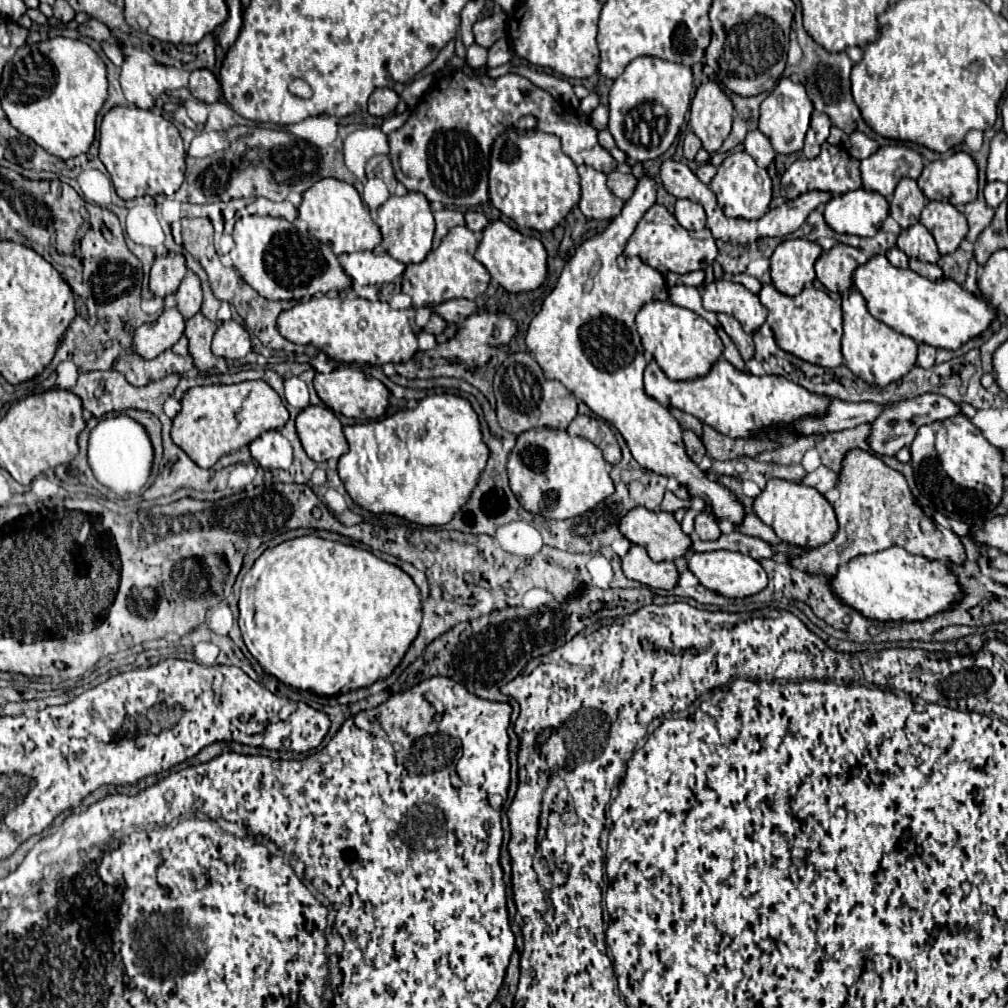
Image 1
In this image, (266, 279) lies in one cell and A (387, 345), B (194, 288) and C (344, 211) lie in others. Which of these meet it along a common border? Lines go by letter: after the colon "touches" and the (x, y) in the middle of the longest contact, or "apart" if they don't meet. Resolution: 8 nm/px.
A: touches (319, 294)
B: apart
C: touches (324, 242)

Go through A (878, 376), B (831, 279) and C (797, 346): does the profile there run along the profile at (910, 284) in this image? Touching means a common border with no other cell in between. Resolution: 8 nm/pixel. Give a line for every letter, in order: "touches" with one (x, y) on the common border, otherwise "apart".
A: touches (883, 321)
B: touches (855, 270)
C: apart

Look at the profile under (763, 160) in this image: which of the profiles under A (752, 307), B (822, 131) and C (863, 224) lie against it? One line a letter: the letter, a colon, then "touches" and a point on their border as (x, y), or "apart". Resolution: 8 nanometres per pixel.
A: apart
B: apart
C: apart

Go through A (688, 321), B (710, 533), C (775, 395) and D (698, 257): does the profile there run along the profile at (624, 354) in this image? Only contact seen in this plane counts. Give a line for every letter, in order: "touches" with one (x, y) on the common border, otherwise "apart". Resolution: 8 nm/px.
A: touches (636, 323)
B: touches (715, 517)
C: touches (649, 395)
D: touches (635, 228)

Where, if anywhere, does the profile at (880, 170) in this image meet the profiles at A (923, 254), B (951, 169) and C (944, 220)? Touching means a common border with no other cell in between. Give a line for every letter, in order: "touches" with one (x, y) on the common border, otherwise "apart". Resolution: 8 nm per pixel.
A: apart
B: touches (921, 171)
C: apart

